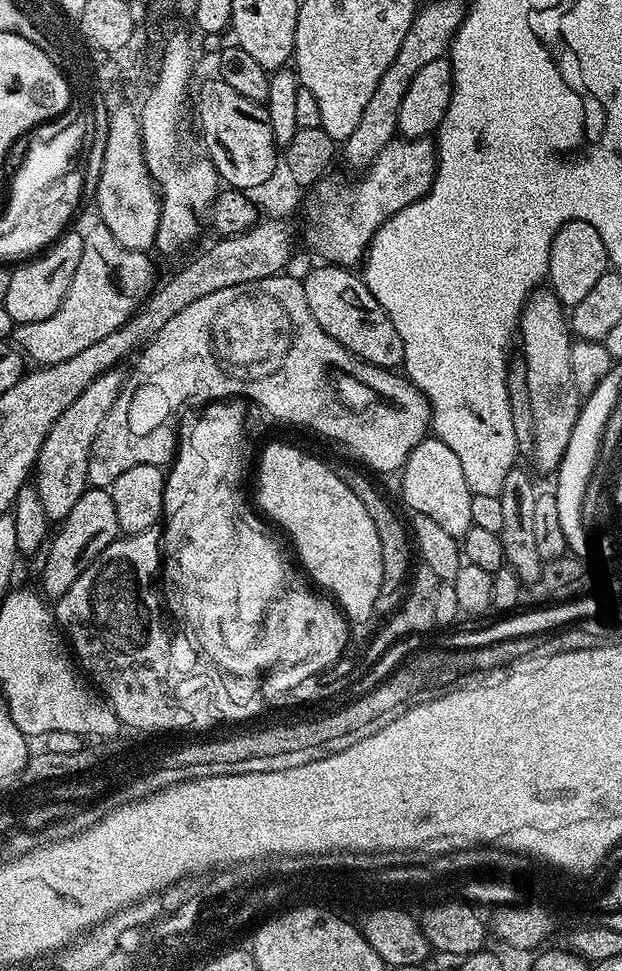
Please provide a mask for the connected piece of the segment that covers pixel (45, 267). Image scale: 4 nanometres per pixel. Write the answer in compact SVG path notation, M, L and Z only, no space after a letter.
M65 231L47 250L12 268L10 286L2 306L6 314L10 314L13 325L42 322L42 318L50 318L50 314L62 306L62 298L66 298L66 290L70 290L70 282L74 279L74 270L78 270L78 258L82 258L83 241L79 231Z

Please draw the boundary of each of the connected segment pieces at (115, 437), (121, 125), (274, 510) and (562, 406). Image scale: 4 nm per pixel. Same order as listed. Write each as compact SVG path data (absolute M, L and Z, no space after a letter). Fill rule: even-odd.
M288 275L242 282L242 286L226 286L226 290L206 294L206 298L190 302L186 310L181 310L175 318L170 318L170 322L158 330L155 338L143 345L139 353L140 361L133 366L132 373L127 373L122 390L92 443L88 463L88 483L91 487L111 489L112 483L122 478L126 470L134 470L143 464L171 465L178 447L176 419L192 399L213 402L225 398L243 398L253 405L256 403L258 407L265 408L276 420L309 424L314 431L321 432L332 440L341 440L354 455L364 459L365 469L373 468L376 472L393 474L403 469L405 455L429 435L432 425L429 400L399 371L376 368L358 359L337 340L330 338L326 330L318 326L314 314L310 314L310 306L306 306L303 283ZM328 368L341 368L340 372L345 377L364 383L376 392L381 401L389 400L396 404L396 408L386 409L373 422L372 428L364 428L364 420L345 408L334 395L333 385L328 385Z
M120 108L108 120L100 177L96 180L96 208L100 211L99 223L107 226L124 248L148 252L151 244L157 243L160 198L144 157L140 118L133 109L131 112L128 108Z
M268 444L260 456L260 504L262 512L264 507L263 515L269 521L277 520L288 531L300 555L299 563L302 568L304 563L303 571L310 577L311 583L316 586L321 584L325 588L321 589L334 597L345 617L363 619L368 616L370 608L378 608L382 586L382 546L378 546L378 530L374 530L374 522L366 506L362 506L354 490L346 486L339 471L331 472L322 461L307 456L292 444Z
M537 290L529 296L520 314L518 329L519 343L524 343L522 359L526 366L526 387L530 389L530 407L534 409L534 446L531 459L542 471L555 473L562 458L566 454L566 446L570 446L570 434L574 434L574 426L578 422L578 414L582 398L578 390L574 390L574 374L570 371L570 354L573 337L570 335L570 324L566 319L566 309L559 298L550 290Z

